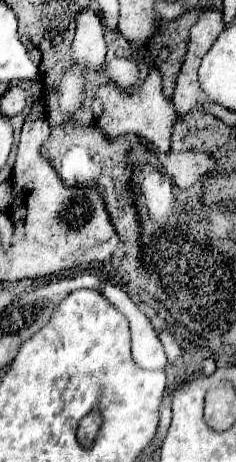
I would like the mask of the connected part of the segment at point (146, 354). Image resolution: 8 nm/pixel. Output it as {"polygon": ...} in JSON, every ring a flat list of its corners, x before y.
{"polygon":[[104,285,104,297,126,315,130,321,132,329,132,357,134,361,144,367,144,369,162,369,166,367,166,353,162,343,158,341,148,317,134,305,128,295,114,287,114,285]]}

